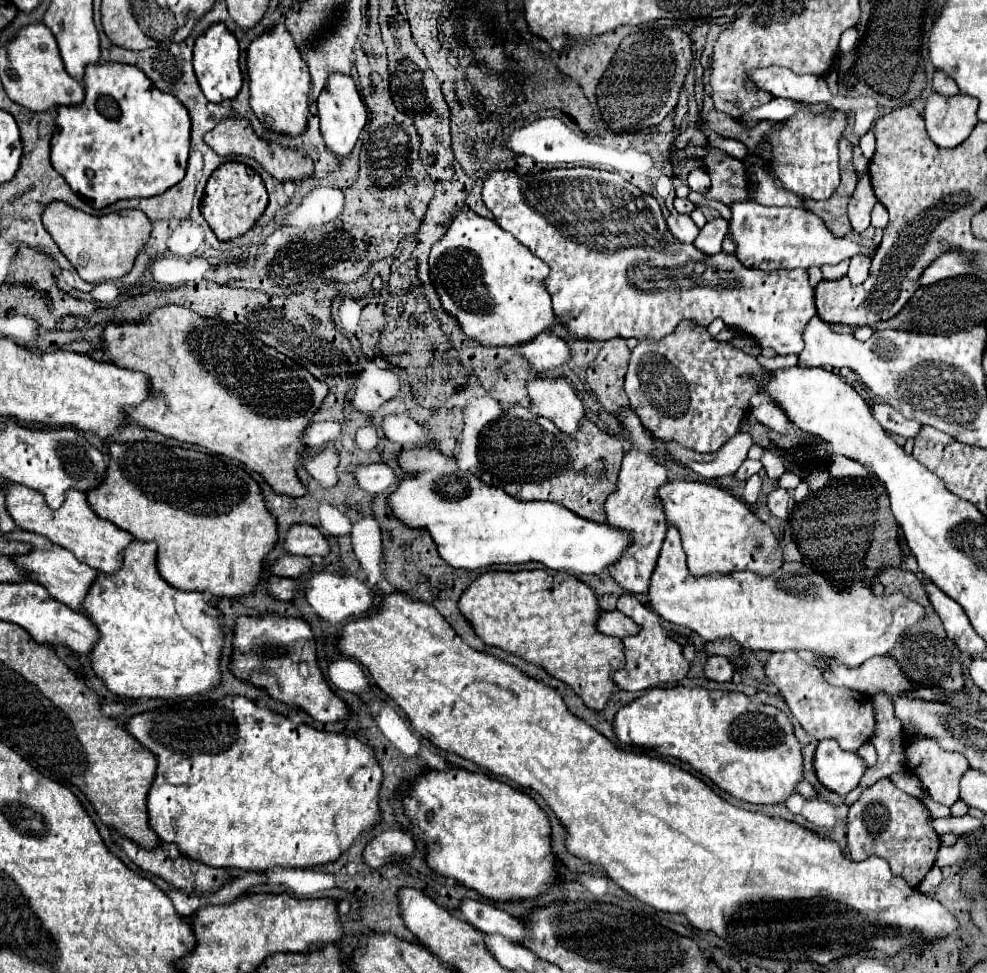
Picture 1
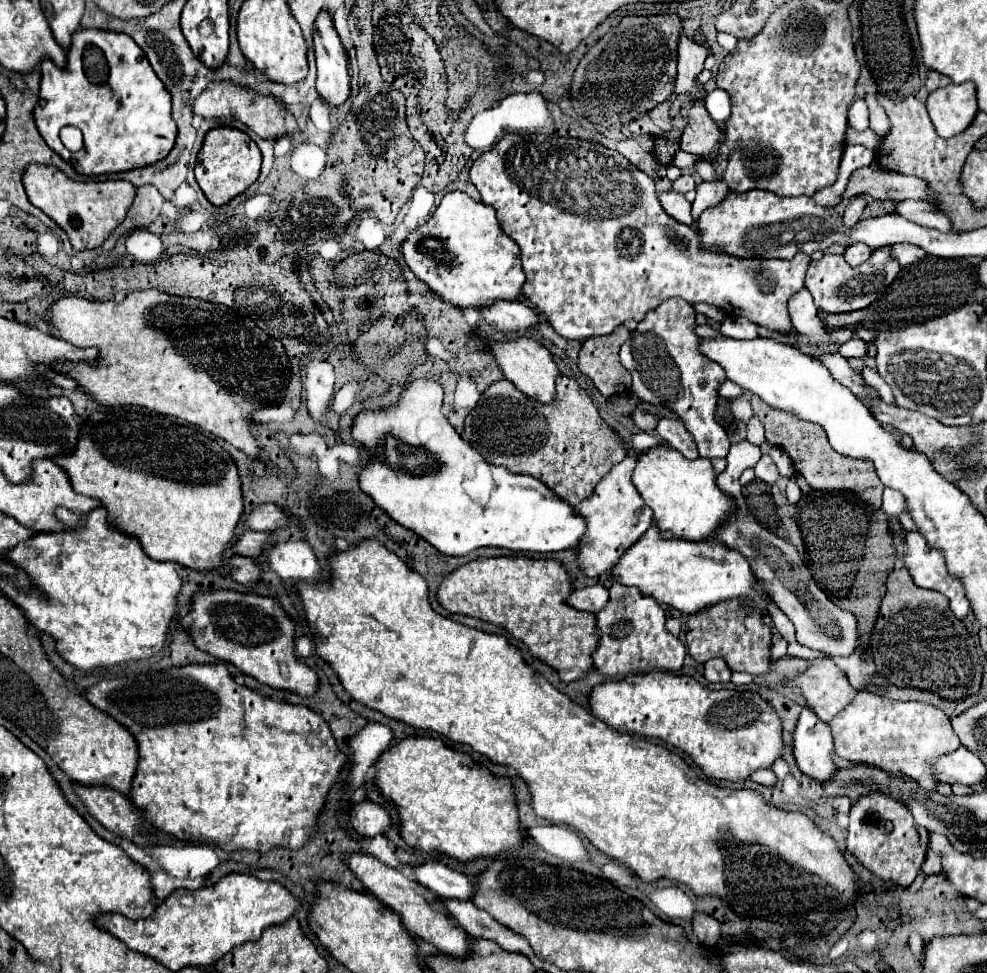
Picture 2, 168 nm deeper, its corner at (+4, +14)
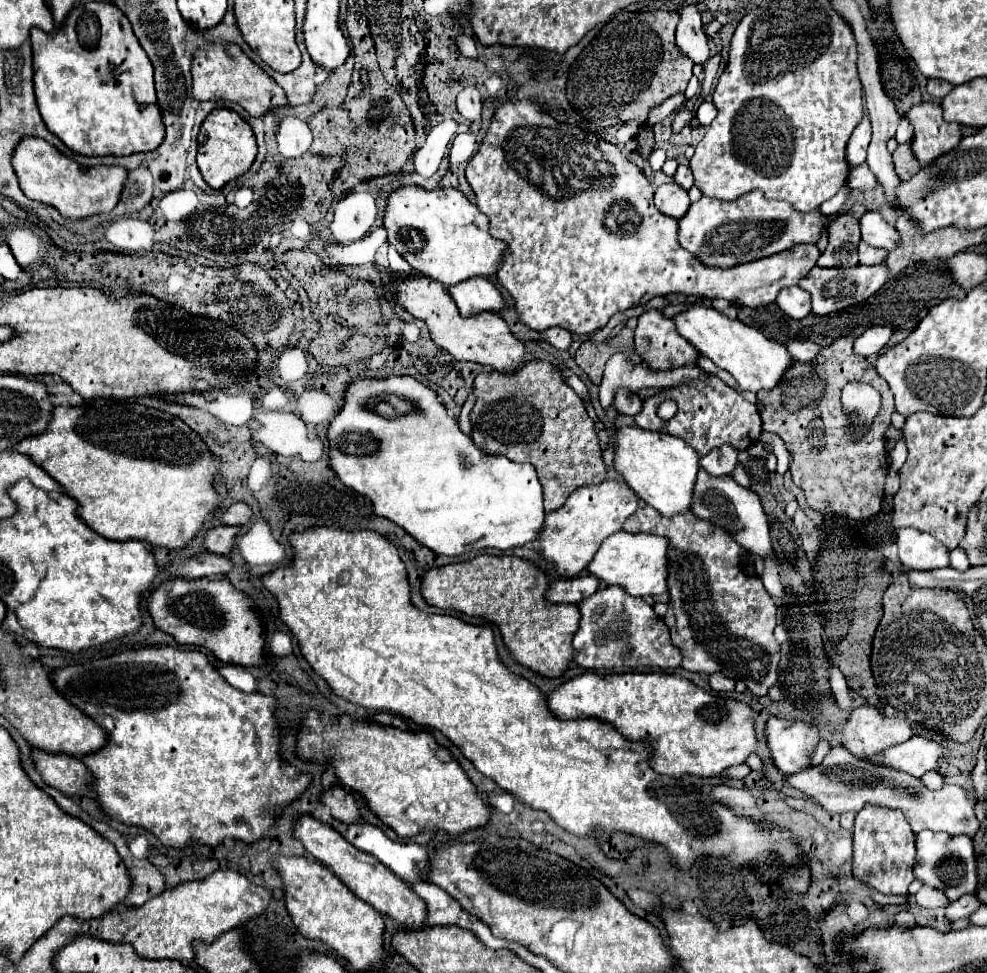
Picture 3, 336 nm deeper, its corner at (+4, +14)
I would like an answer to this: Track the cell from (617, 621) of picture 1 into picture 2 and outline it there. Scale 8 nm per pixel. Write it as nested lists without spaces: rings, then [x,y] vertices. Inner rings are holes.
[[[589,585],[585,589],[575,589],[569,597],[569,605],[573,605],[579,611],[587,613],[599,613],[609,603],[609,591],[603,585]]]

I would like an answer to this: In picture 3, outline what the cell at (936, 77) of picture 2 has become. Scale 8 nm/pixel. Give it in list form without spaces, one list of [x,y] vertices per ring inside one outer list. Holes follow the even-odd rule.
[[[929,79],[929,83],[927,83],[927,93],[933,97],[939,97],[939,99],[943,99],[951,89],[953,89],[953,85],[939,81],[939,79]]]

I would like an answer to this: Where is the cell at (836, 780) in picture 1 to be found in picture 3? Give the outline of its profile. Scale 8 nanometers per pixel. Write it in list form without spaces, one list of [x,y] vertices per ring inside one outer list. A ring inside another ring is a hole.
[[[769,717],[765,725],[765,741],[775,767],[789,775],[797,769],[805,769],[809,763],[809,751],[819,743],[819,731],[813,725],[799,721]]]

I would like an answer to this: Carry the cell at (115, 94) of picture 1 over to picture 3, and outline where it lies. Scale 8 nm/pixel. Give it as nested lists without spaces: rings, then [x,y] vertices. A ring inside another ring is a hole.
[[[75,1],[65,23],[53,33],[31,29],[33,47],[33,87],[41,117],[71,151],[81,155],[131,155],[157,149],[165,137],[161,109],[155,97],[153,65],[141,49],[129,19],[113,3]]]

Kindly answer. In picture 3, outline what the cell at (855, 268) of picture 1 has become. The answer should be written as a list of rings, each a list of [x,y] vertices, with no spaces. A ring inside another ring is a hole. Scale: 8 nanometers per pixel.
[[[861,241],[861,245],[859,245],[859,263],[861,265],[879,265],[885,259],[887,259],[885,249],[877,249],[877,247],[871,247],[865,241]]]

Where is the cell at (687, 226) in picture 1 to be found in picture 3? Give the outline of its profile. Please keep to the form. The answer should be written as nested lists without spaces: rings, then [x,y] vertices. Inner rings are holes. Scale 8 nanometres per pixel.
[[[665,183],[665,185],[659,185],[657,191],[655,191],[655,207],[663,215],[681,219],[687,213],[689,205],[691,205],[689,195],[687,195],[687,191],[681,185]]]

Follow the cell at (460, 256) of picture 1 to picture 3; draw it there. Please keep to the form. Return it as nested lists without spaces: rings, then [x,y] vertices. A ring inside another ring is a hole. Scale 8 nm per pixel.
[[[403,185],[391,191],[385,201],[383,227],[387,241],[419,273],[441,281],[445,287],[469,277],[489,277],[497,273],[499,259],[505,253],[503,241],[489,237],[487,217],[459,191],[427,191],[419,185]]]

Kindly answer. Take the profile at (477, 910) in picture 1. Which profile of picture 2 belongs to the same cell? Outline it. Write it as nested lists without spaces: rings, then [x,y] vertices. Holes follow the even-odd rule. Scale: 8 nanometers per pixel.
[[[431,861],[421,867],[415,867],[415,877],[421,885],[431,889],[435,895],[443,899],[457,899],[457,901],[471,901],[475,897],[475,885],[469,877],[459,871],[449,869],[443,863]]]

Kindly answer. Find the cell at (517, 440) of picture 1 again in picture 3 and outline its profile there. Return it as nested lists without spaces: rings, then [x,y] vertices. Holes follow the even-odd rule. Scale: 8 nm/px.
[[[531,359],[515,373],[489,373],[475,383],[477,403],[471,411],[473,441],[491,455],[505,455],[515,463],[535,465],[543,493],[545,511],[557,511],[567,497],[583,485],[599,485],[605,465],[599,451],[595,425],[583,401],[565,385],[549,361]]]

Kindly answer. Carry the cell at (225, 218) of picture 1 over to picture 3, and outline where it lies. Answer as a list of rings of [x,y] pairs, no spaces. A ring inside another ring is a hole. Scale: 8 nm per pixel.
[[[213,109],[207,119],[201,123],[201,131],[199,131],[199,149],[197,149],[197,165],[201,169],[203,179],[213,187],[219,189],[225,183],[229,183],[231,179],[237,179],[239,175],[243,175],[255,155],[257,155],[257,143],[255,143],[255,135],[253,129],[247,121],[243,121],[235,111],[231,109]]]

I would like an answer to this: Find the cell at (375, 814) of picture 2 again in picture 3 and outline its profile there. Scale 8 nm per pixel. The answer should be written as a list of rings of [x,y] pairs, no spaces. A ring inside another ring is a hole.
[[[341,785],[325,789],[319,795],[319,803],[327,805],[331,809],[331,817],[337,821],[347,821],[347,823],[361,821],[355,797],[347,789],[343,789]]]

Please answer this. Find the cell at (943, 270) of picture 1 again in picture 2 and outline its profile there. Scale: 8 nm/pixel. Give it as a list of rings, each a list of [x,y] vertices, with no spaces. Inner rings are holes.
[[[909,243],[891,245],[891,249],[893,249],[893,257],[897,257],[897,261],[899,261],[903,267],[921,261],[921,259],[927,255],[925,249],[919,249],[917,245],[909,245]]]

